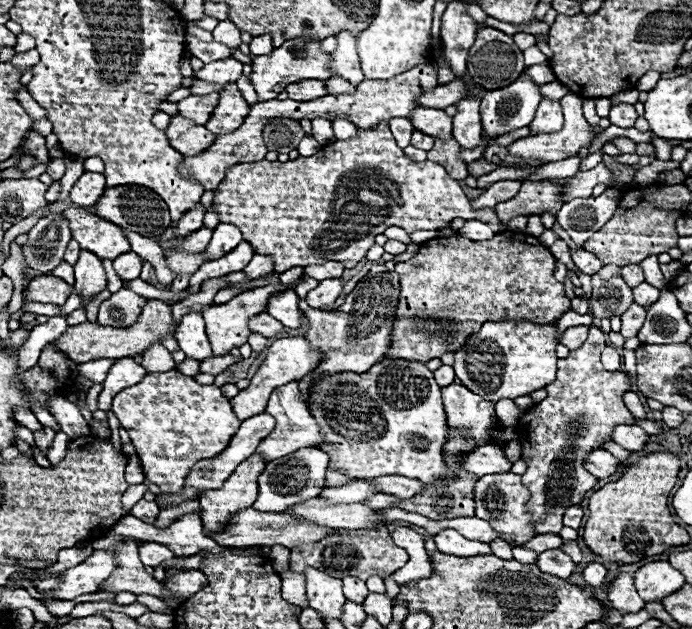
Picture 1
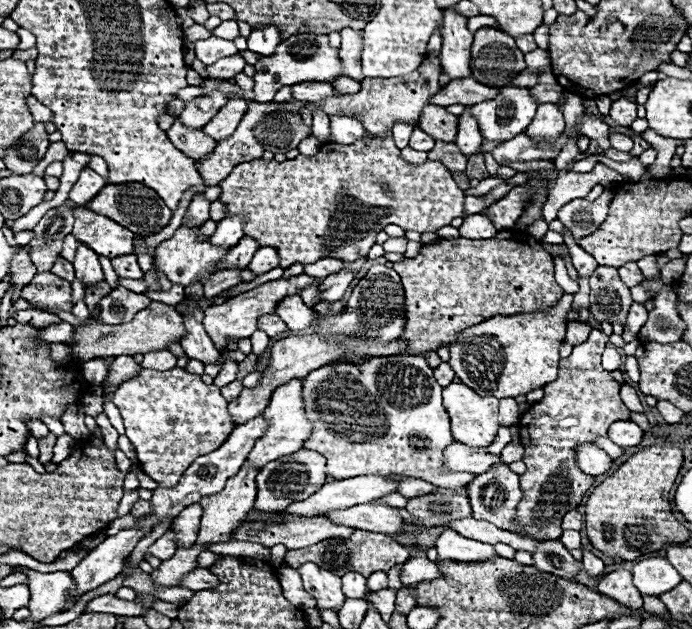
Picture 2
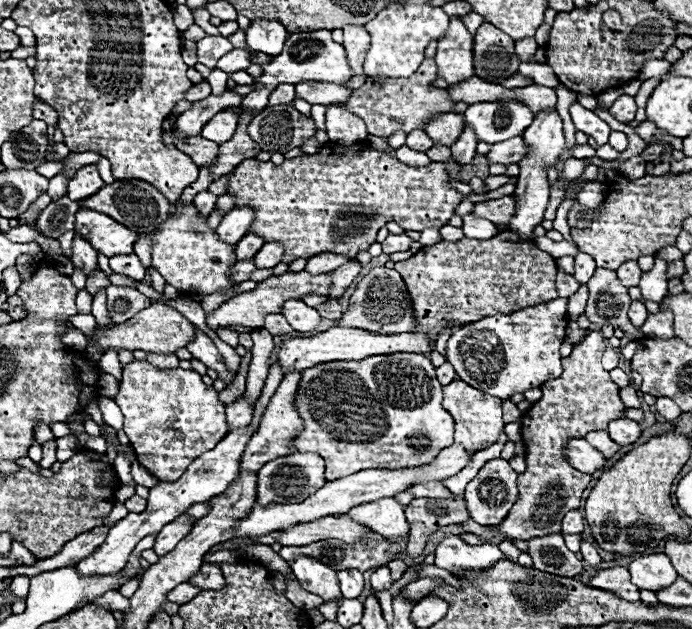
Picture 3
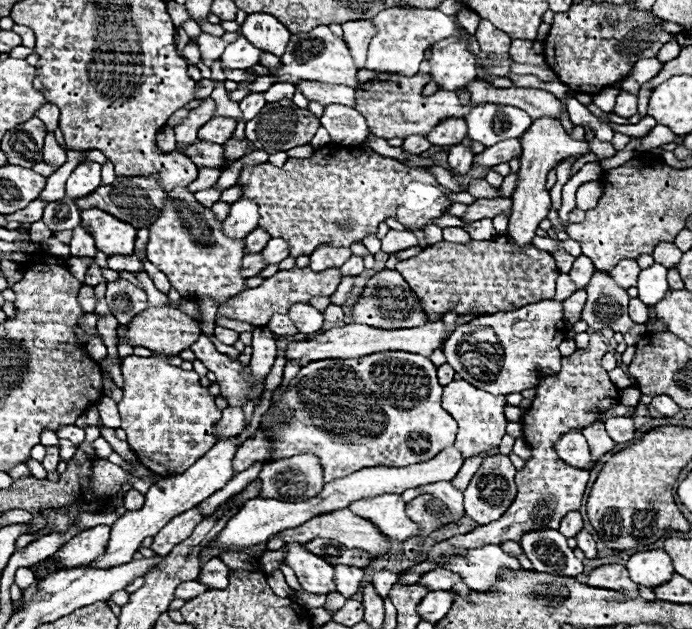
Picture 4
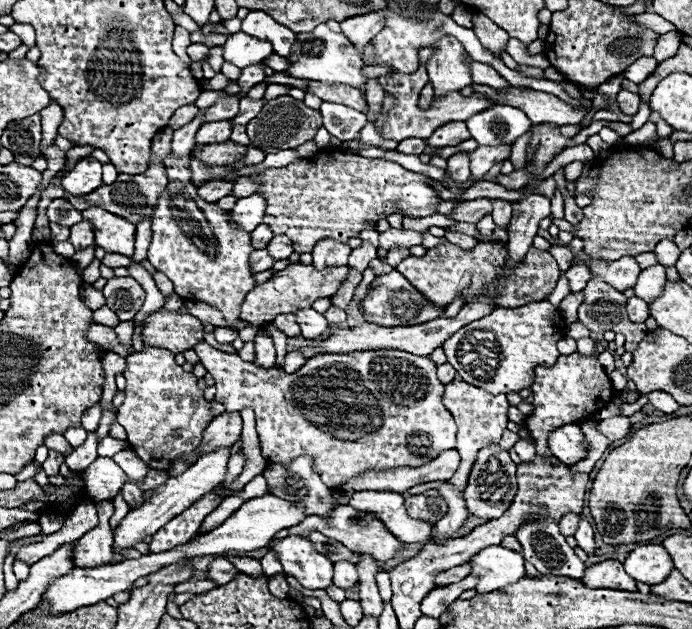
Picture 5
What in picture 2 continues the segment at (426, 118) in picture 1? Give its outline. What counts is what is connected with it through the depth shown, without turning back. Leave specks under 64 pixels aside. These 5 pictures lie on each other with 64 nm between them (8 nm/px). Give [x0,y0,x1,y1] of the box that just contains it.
[420,106,458,142]

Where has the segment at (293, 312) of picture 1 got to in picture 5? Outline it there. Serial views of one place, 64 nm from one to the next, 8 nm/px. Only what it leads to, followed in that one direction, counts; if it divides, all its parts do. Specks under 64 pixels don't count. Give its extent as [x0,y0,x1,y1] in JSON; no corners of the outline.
[296,308,330,340]

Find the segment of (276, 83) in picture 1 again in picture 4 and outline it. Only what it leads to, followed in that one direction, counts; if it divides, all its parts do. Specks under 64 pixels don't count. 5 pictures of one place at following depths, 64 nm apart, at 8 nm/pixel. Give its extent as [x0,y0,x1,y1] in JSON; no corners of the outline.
[240,26,358,122]

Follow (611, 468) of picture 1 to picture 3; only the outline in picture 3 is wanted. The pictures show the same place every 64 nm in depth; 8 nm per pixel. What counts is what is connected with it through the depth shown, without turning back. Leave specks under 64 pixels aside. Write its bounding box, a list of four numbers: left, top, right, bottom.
[564,438,604,474]

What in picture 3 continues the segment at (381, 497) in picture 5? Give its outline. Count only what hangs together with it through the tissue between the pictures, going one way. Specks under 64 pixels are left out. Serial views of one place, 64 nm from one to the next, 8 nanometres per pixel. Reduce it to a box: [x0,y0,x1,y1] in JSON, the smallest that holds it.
[348,498,410,538]

